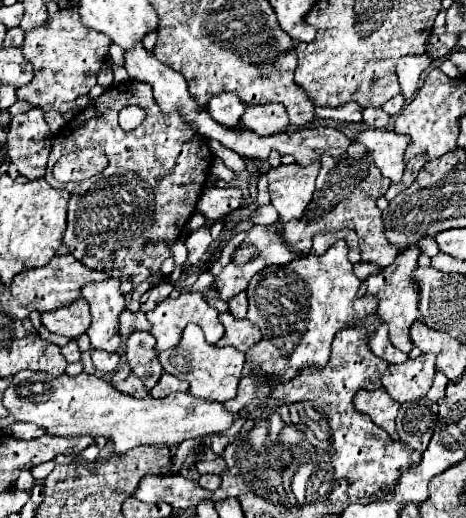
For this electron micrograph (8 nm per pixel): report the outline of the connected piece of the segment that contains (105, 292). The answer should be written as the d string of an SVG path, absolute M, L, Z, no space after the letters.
M107 278L101 282L87 282L87 286L81 290L81 296L91 306L91 326L87 328L91 348L115 352L121 344L117 316L125 310L119 280Z

